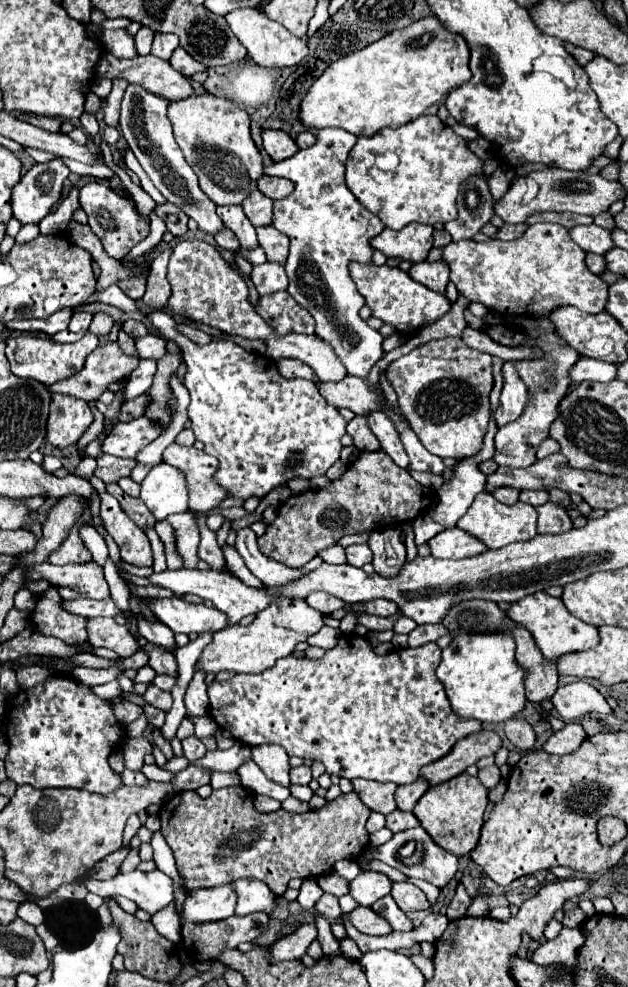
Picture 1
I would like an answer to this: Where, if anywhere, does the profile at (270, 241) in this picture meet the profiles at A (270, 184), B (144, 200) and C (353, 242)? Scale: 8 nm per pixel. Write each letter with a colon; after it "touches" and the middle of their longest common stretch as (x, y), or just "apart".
A: apart
B: apart
C: touches (289, 241)

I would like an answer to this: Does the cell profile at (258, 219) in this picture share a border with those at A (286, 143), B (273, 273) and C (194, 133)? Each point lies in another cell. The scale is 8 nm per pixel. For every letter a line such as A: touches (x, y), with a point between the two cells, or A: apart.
A: apart
B: apart
C: touches (248, 196)

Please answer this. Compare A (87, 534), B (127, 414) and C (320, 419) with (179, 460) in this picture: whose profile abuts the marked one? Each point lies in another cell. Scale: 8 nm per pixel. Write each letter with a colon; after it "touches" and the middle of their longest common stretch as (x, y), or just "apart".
A: apart
B: apart
C: touches (215, 471)

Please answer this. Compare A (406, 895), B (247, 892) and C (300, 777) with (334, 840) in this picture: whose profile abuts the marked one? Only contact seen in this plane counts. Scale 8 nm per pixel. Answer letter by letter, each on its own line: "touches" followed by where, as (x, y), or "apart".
A: apart
B: touches (260, 881)
C: apart

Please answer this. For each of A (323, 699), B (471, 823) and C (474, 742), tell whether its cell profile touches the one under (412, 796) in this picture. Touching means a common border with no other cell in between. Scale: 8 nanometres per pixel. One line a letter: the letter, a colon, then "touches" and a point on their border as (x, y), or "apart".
A: touches (409, 783)
B: touches (420, 797)
C: touches (426, 780)

